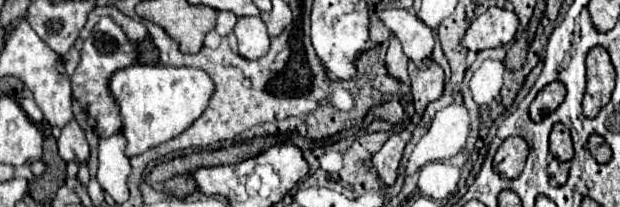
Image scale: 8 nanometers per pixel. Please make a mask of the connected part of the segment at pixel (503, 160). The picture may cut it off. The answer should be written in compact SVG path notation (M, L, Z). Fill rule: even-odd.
M518 136L506 138L504 144L498 148L498 152L494 156L494 170L504 180L518 178L522 174L526 158L528 158L528 144L526 144L526 140L518 138Z

